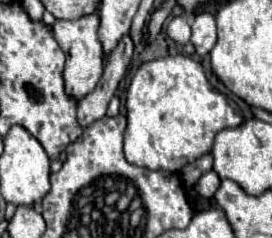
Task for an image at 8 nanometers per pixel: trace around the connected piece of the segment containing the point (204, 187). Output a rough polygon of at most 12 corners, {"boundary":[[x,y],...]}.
{"boundary":[[209,171],[195,183],[195,191],[213,197],[221,183],[215,171]]}

